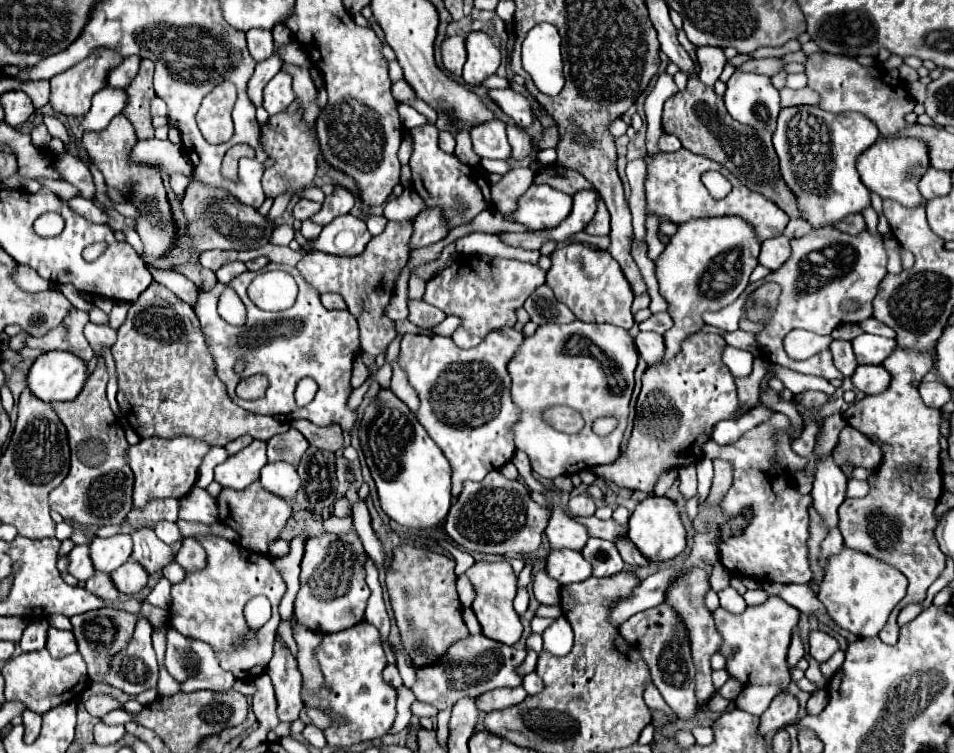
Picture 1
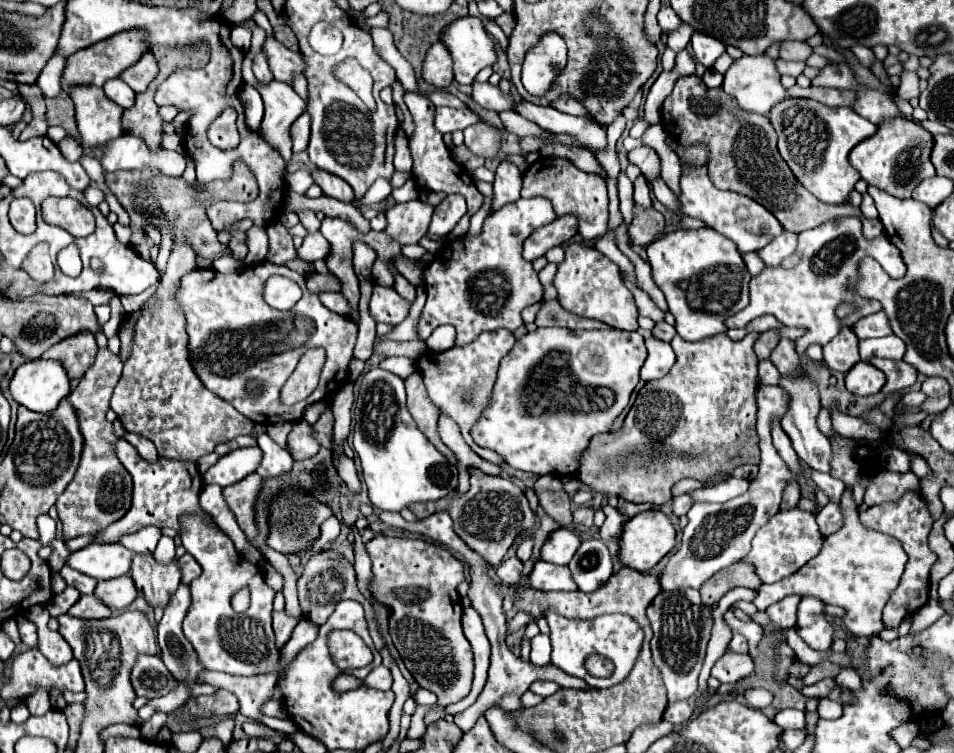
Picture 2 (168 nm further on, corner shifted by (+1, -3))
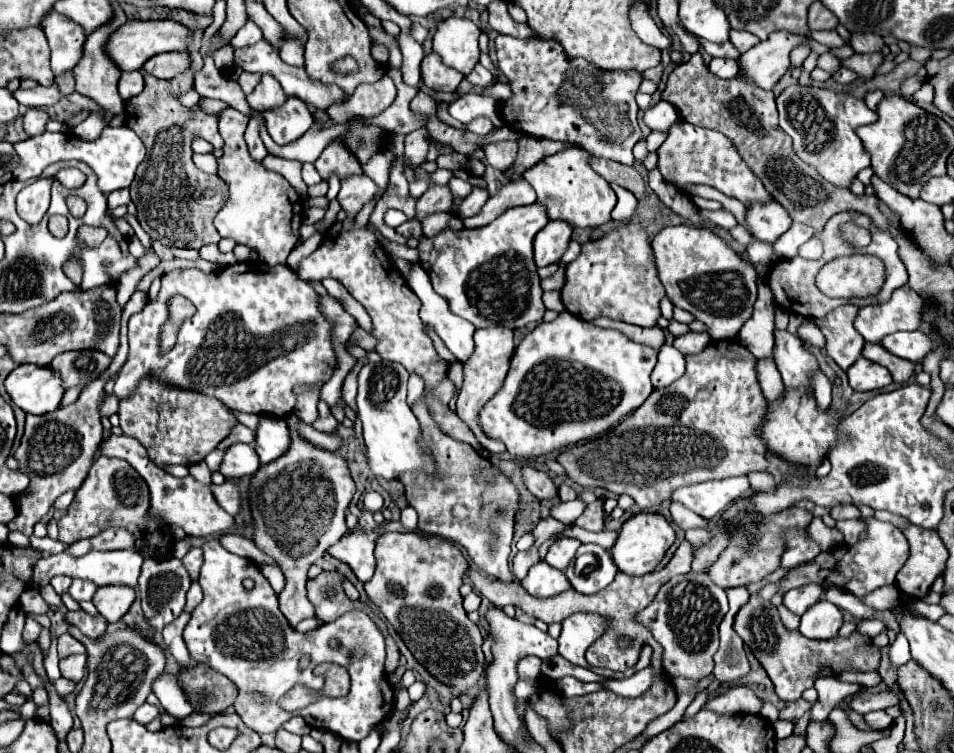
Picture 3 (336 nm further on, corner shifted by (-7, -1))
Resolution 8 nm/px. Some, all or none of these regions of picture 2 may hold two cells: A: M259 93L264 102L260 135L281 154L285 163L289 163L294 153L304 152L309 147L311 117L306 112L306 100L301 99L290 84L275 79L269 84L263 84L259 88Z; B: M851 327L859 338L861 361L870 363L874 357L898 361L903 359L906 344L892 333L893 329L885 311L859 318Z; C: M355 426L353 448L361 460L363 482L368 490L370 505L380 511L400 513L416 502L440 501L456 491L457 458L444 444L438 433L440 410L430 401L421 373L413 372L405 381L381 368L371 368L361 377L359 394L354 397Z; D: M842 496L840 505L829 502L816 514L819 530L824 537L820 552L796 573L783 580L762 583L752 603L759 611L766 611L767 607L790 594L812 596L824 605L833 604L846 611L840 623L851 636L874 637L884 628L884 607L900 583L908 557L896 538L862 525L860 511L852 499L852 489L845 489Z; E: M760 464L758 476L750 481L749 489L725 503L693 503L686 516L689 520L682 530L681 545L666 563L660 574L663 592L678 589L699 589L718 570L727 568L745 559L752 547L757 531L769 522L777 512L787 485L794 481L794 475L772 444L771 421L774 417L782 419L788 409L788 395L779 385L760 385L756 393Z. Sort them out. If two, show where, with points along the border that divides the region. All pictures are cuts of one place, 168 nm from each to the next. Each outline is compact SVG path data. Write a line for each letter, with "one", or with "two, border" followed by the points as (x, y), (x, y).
A: two, border (305, 111), (289, 127), (291, 151), (293, 153)
B: two, border (892, 333), (867, 337), (859, 341)
C: two, border (404, 381), (405, 405), (412, 420), (418, 429), (455, 465)
D: two, border (840, 504), (842, 523), (838, 529), (824, 538)
E: one

